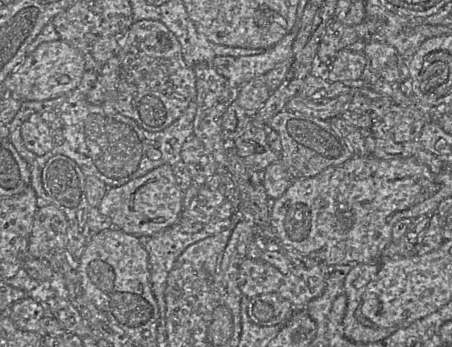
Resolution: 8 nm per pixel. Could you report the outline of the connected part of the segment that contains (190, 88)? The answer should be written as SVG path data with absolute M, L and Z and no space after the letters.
M154 19L134 21L119 58L121 74L113 102L144 128L154 131L167 128L195 98L194 69L187 64L178 39L164 23Z

